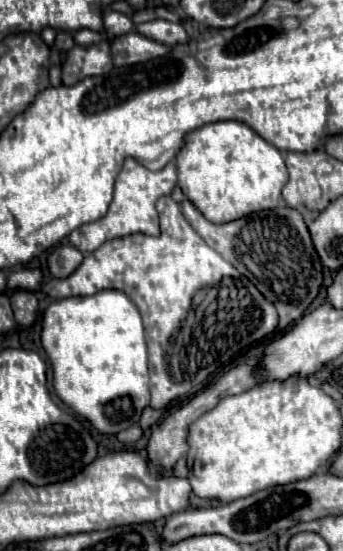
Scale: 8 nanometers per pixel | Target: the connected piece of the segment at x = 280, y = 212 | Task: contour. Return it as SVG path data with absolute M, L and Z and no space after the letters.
M189 200L181 204L181 210L195 232L203 236L203 240L227 262L231 262L245 278L249 278L267 302L277 308L279 330L285 330L291 322L301 318L309 304L317 298L323 284L323 264L313 248L303 216L299 216L293 208L279 206L219 226L205 220Z

